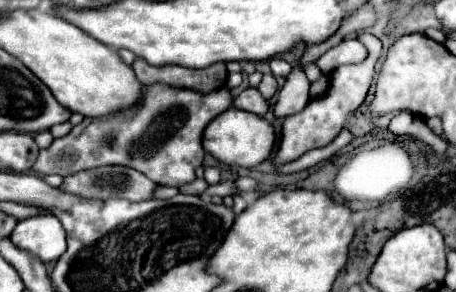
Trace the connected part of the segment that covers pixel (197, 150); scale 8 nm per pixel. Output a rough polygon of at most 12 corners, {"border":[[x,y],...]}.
{"border":[[144,86],[140,106],[84,118],[34,170],[120,164],[160,186],[196,180],[202,134],[230,106]]}

